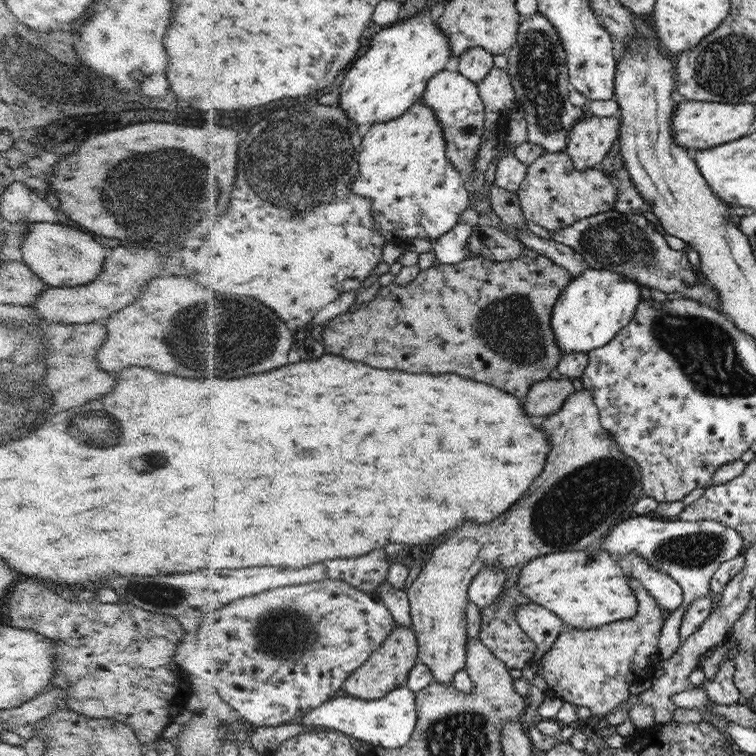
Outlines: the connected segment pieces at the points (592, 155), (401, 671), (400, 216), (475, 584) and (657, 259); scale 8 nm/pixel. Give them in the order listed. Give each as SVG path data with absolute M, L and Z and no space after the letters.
M618 115L610 117L593 116L582 119L574 126L569 138L566 154L573 159L578 170L596 168L618 138Z
M396 625L386 644L376 649L370 660L348 678L344 693L361 699L382 699L398 687L406 686L414 667L420 663L420 649L417 631L412 626Z
M424 102L416 103L406 114L392 122L374 125L364 136L362 174L352 184L352 190L354 194L374 200L374 220L382 228L381 234L388 243L398 238L407 239L407 242L416 239L434 242L449 234L460 222L462 212L469 205L469 194L464 189L464 178L449 157L448 145L442 122Z
M488 565L476 573L476 577L469 588L469 601L478 605L478 608L494 603L503 593L506 572L498 565Z
M613 208L608 213L582 218L574 225L552 230L550 234L555 242L570 246L585 256L588 269L608 270L665 293L678 292L682 298L693 299L708 307L718 307L720 311L719 294L710 282L698 277L698 271L688 261L687 250L672 250L664 239L664 232L642 214L622 214Z

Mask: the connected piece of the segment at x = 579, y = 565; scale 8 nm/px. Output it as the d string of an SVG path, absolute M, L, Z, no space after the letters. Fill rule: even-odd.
M598 545L533 558L521 568L516 585L530 597L530 602L554 610L566 624L578 628L593 629L630 620L637 614L637 594L628 576L622 574L614 556Z

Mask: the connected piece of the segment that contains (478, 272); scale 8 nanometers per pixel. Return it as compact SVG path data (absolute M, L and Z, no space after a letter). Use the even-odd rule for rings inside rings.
M528 247L525 252L512 261L495 262L484 257L476 257L472 254L466 261L458 265L442 264L438 267L430 267L421 273L418 279L409 285L400 286L396 282L390 286L383 287L376 294L375 298L360 306L355 312L347 312L328 322L328 327L322 332L320 341L325 346L325 353L344 356L352 361L365 362L380 368L398 368L398 370L410 370L410 372L432 372L432 374L456 374L463 378L474 378L478 382L486 382L500 390L512 393L516 398L522 399L530 392L530 387L538 381L549 379L550 373L557 368L561 360L562 352L554 340L553 324L550 322L553 316L554 306L558 298L565 290L566 285L572 281L574 276L565 267L557 266L550 257L539 254L538 251Z

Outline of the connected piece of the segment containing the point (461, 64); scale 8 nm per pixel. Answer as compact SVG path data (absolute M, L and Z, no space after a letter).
M484 48L466 50L466 53L458 56L453 63L453 69L472 82L484 81L494 66L495 55Z

